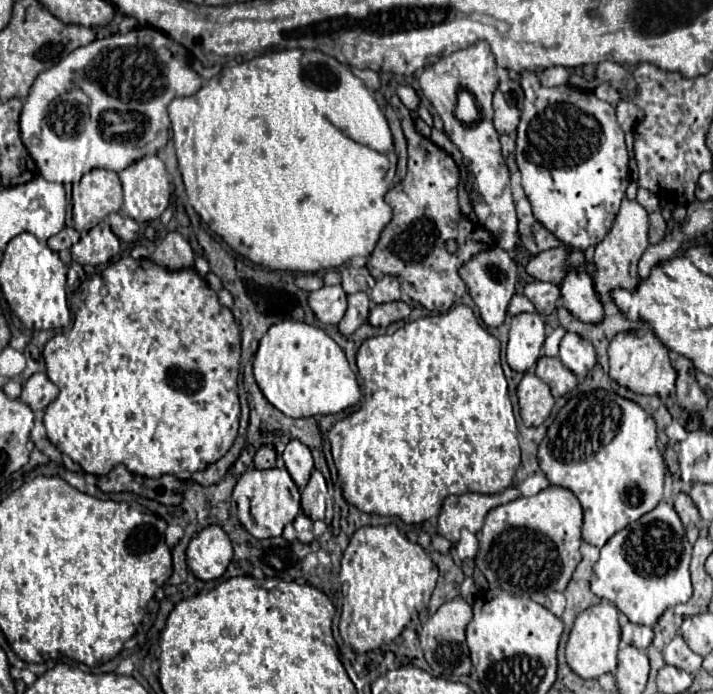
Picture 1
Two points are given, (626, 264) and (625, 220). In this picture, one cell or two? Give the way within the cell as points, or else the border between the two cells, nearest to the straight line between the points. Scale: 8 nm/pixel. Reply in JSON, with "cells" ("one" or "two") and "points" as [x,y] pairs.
{"cells":"one","points":[[631,243]]}

